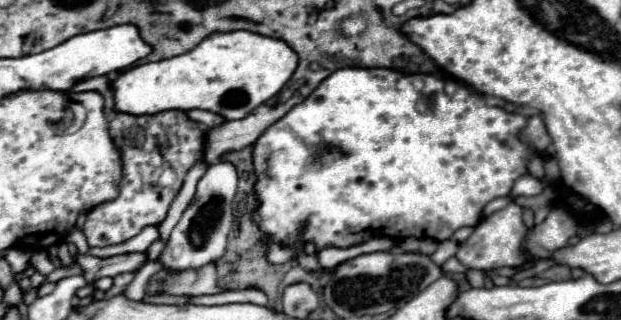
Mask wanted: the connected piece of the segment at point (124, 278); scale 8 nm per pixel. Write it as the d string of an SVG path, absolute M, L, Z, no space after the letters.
M135 271L133 273L121 273L121 275L117 275L113 279L113 287L109 291L105 291L103 299L111 299L111 297L117 297L117 295L123 295L125 289L127 289L127 285L135 279L135 275L137 275Z

